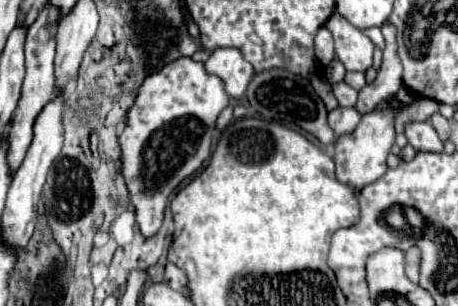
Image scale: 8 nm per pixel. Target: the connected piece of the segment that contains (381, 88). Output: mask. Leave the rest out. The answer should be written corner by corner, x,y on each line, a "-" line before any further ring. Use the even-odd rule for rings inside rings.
387,21
381,25
381,31
385,37
383,63
381,63
377,79
371,85
367,85
367,89
363,89
363,93
359,93
359,101
355,105
355,109
359,109
359,113
373,111
377,107
377,103
395,95
399,91
399,87
403,85
403,79
401,79
403,65
397,55
397,29
393,23

